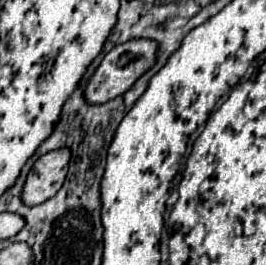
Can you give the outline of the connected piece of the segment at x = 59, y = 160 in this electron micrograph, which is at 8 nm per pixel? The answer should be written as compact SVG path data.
M54 150L36 160L22 188L24 206L36 206L48 200L62 186L70 162L70 150Z

